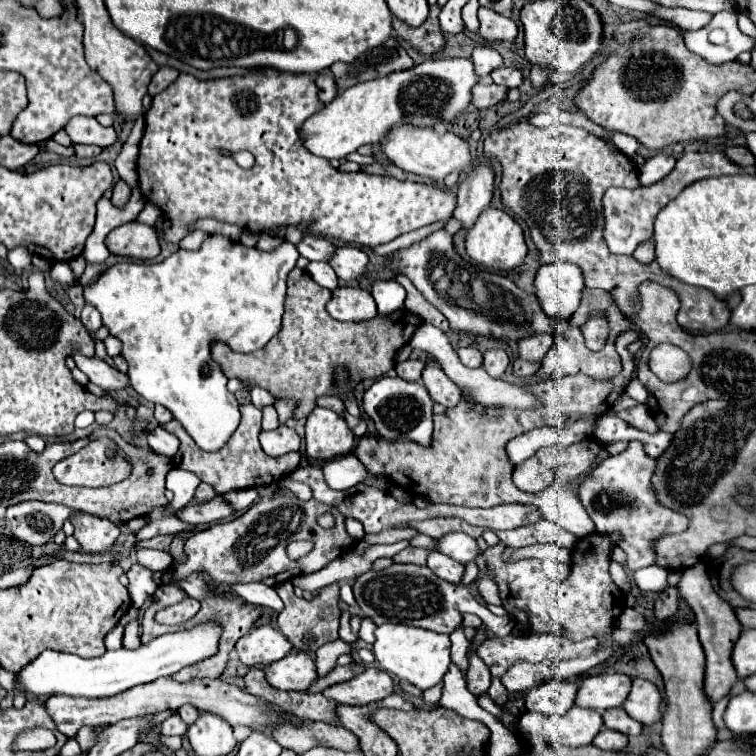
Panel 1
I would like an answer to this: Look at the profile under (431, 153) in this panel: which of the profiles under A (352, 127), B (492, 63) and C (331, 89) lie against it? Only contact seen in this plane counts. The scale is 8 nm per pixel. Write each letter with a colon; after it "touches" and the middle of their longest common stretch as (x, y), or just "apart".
A: touches (406, 125)
B: apart
C: apart

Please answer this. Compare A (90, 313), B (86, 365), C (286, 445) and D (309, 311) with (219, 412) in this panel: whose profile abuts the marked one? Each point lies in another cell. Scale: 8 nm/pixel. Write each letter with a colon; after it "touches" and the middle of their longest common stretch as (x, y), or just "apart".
A: touches (97, 310)
B: touches (130, 381)
C: apart
D: touches (257, 349)

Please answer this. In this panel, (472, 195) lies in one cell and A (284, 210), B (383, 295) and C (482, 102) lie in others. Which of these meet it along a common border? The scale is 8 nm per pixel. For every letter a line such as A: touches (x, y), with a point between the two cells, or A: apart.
A: touches (455, 203)
B: apart
C: apart

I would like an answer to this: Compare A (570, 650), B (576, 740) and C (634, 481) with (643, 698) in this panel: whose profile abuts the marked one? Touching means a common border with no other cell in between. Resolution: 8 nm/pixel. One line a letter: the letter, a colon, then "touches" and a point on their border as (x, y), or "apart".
A: apart
B: apart
C: apart

